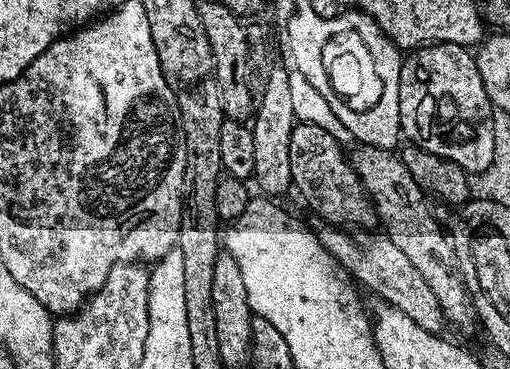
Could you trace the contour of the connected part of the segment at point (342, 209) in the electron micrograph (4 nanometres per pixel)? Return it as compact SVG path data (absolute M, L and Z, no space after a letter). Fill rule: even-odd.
M297 123L288 144L288 160L292 171L292 184L306 200L309 208L327 225L373 229L377 225L377 214L366 194L362 181L356 176L353 163L347 153L324 130L312 124Z

